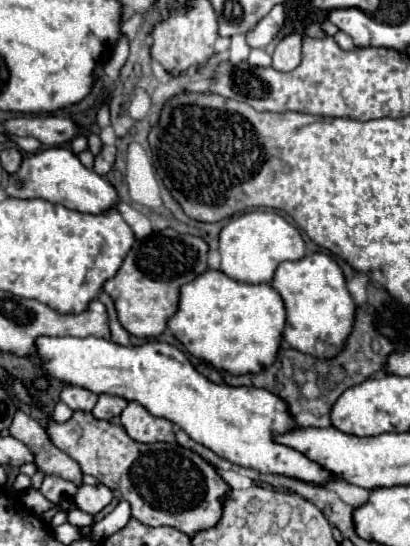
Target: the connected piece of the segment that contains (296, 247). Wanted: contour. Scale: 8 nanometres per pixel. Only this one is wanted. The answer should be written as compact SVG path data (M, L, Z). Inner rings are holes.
M254 210L244 212L240 216L234 216L220 232L220 256L222 266L220 270L246 284L260 284L270 282L274 276L274 270L284 260L300 260L304 256L304 240L300 232L288 224L282 216L274 212Z

